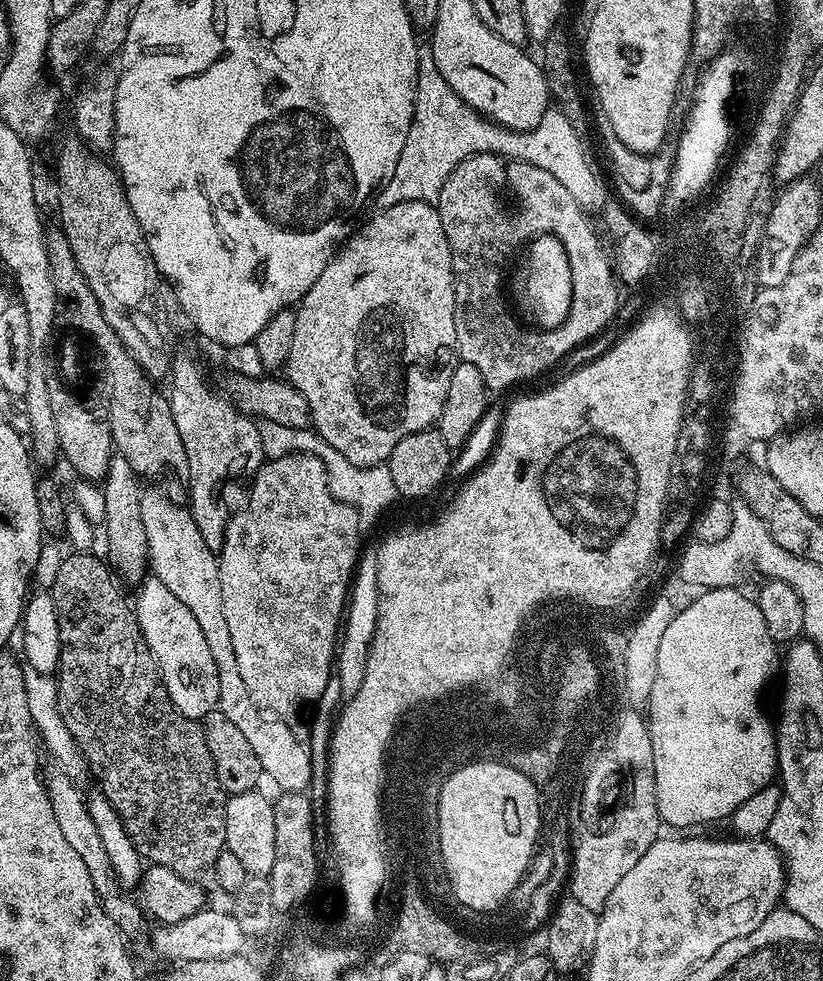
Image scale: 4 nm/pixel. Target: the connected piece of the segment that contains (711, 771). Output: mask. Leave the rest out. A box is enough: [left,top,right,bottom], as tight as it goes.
[646,586,778,828]

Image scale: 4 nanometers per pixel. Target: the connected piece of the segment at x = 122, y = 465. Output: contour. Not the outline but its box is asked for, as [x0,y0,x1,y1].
[102,454,150,586]

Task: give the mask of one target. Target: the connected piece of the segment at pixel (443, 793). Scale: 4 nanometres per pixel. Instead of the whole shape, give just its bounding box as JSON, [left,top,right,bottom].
[437,760,542,908]

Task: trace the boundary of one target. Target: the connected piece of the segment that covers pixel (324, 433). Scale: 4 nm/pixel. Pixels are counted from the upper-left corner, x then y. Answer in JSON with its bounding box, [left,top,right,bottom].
[286,202,458,468]

